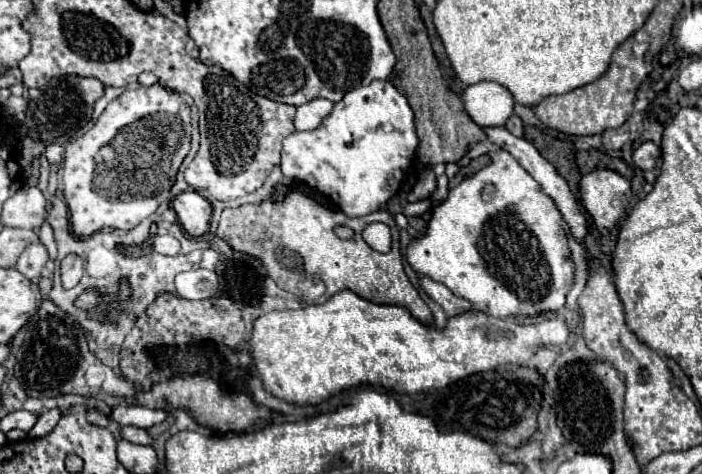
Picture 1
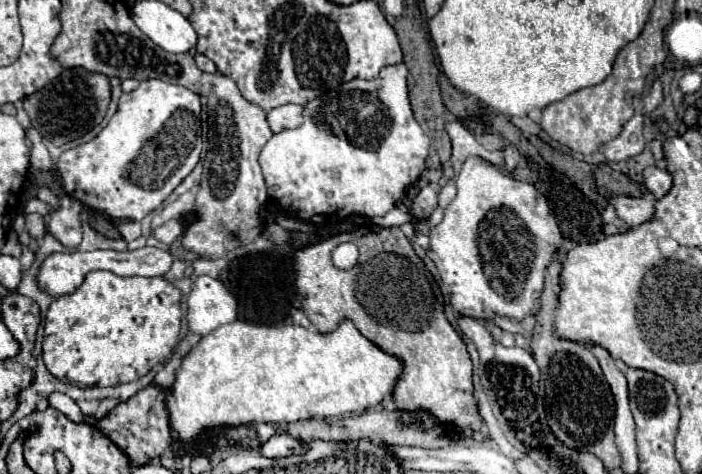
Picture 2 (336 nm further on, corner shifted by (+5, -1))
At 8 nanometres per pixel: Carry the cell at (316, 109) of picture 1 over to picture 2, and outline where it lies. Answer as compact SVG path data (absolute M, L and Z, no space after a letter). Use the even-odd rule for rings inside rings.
M285 104L279 108L273 108L267 114L267 122L273 132L281 132L285 128L297 128L303 120L303 106L299 104Z

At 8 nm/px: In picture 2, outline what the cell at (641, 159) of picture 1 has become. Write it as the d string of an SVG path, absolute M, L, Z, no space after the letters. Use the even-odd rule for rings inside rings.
M647 166L643 170L643 178L645 178L645 186L657 196L665 196L671 188L671 174L667 170L661 170L657 166Z

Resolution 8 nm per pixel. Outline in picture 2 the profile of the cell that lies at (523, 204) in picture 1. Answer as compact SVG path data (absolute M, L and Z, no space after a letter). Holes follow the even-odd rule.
M483 158L465 160L457 180L457 196L445 208L441 224L431 228L431 244L425 250L435 262L449 294L455 312L471 318L489 320L493 316L507 316L511 320L525 320L541 308L541 292L545 288L545 268L549 268L553 256L563 244L561 230L557 228L555 216L547 204L547 198L529 182L513 180L499 168L485 162Z

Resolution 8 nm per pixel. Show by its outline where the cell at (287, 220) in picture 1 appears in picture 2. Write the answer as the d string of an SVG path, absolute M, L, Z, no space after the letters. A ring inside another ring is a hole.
M365 226L355 232L337 234L327 240L321 240L317 244L297 250L295 252L295 286L297 286L297 298L301 302L301 310L319 332L331 332L337 328L341 320L349 318L355 322L355 326L359 328L363 336L367 336L385 352L403 360L403 374L393 392L393 398L397 400L397 408L429 410L441 422L457 426L459 432L463 434L471 432L471 434L465 434L465 438L469 440L483 438L479 432L481 418L477 412L477 402L473 400L473 364L471 364L469 352L461 336L453 330L453 326L447 322L443 314L443 296L431 272L425 268L421 258L415 254L411 242L399 228ZM341 242L353 242L355 246L359 246L359 262L351 270L339 270L331 262L331 252Z

